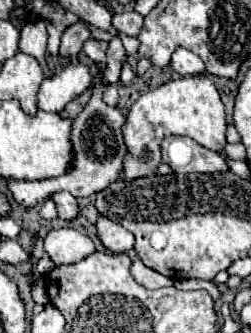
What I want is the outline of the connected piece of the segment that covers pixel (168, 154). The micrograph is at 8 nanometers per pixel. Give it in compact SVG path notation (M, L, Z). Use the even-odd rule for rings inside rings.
M169 136L163 140L161 150L163 150L163 162L169 164L175 172L189 174L189 172L225 172L229 170L227 160L213 150L207 150L199 146L191 138L181 138L175 142L175 136Z

